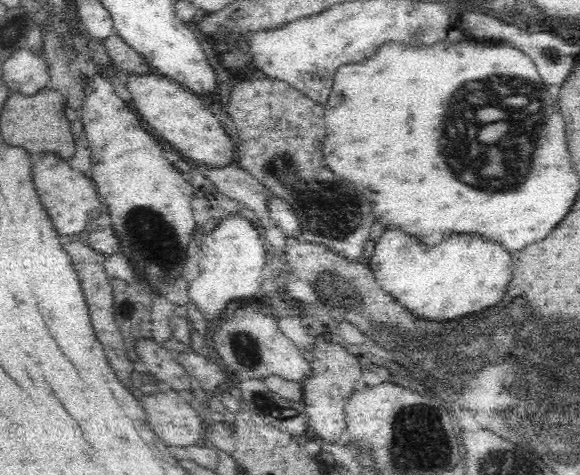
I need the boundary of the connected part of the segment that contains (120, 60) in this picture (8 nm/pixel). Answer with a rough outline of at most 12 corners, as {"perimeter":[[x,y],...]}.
{"perimeter":[[117,33],[105,38],[110,63],[130,74],[157,74]]}

